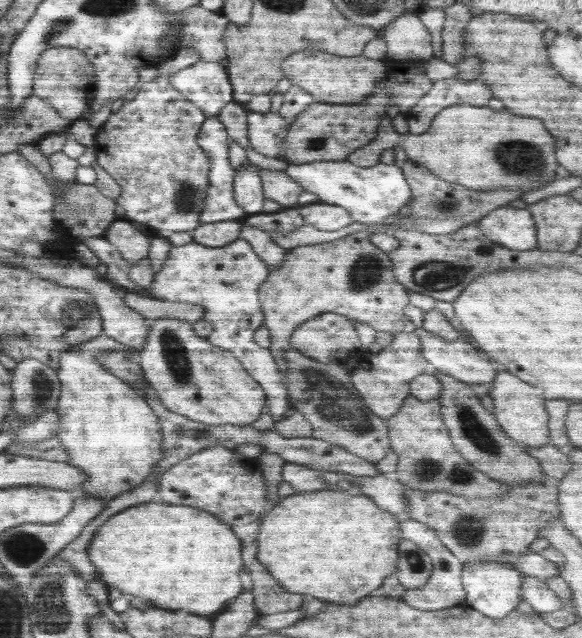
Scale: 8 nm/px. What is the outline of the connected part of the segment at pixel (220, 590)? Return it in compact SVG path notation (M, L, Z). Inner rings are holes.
M153 501L112 515L95 533L88 545L88 559L97 567L96 579L108 587L119 589L123 594L147 600L156 608L185 610L196 616L208 616L226 607L230 600L243 592L240 582L242 541L234 537L230 526L200 509Z

